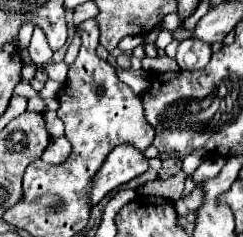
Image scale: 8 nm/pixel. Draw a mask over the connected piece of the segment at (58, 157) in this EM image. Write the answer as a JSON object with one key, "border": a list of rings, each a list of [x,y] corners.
{"border":[[[53,138],[47,150],[43,152],[41,160],[47,164],[63,164],[71,154],[71,144],[67,138]]]}

